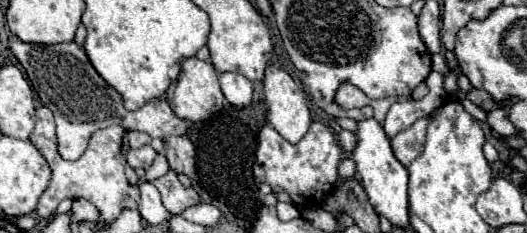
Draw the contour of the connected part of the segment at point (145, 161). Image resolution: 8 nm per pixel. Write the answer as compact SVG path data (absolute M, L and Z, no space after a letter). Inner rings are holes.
M142 146L138 150L128 152L128 164L134 166L134 168L144 168L146 170L152 164L152 158L154 158L152 146Z

